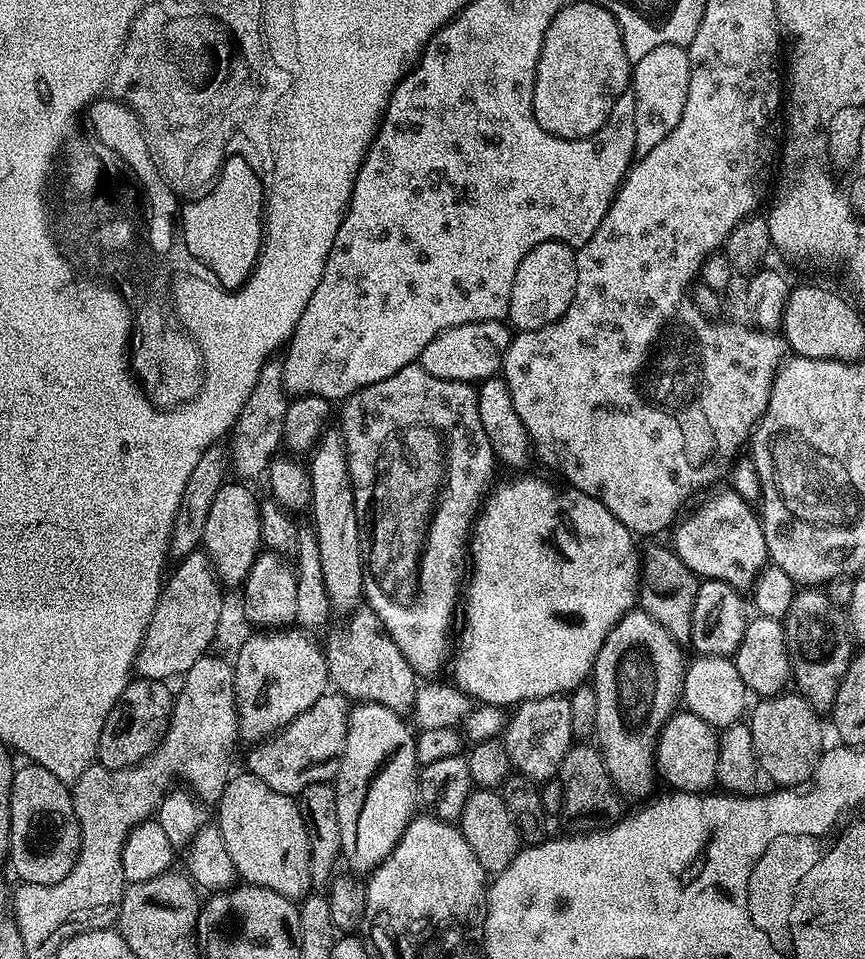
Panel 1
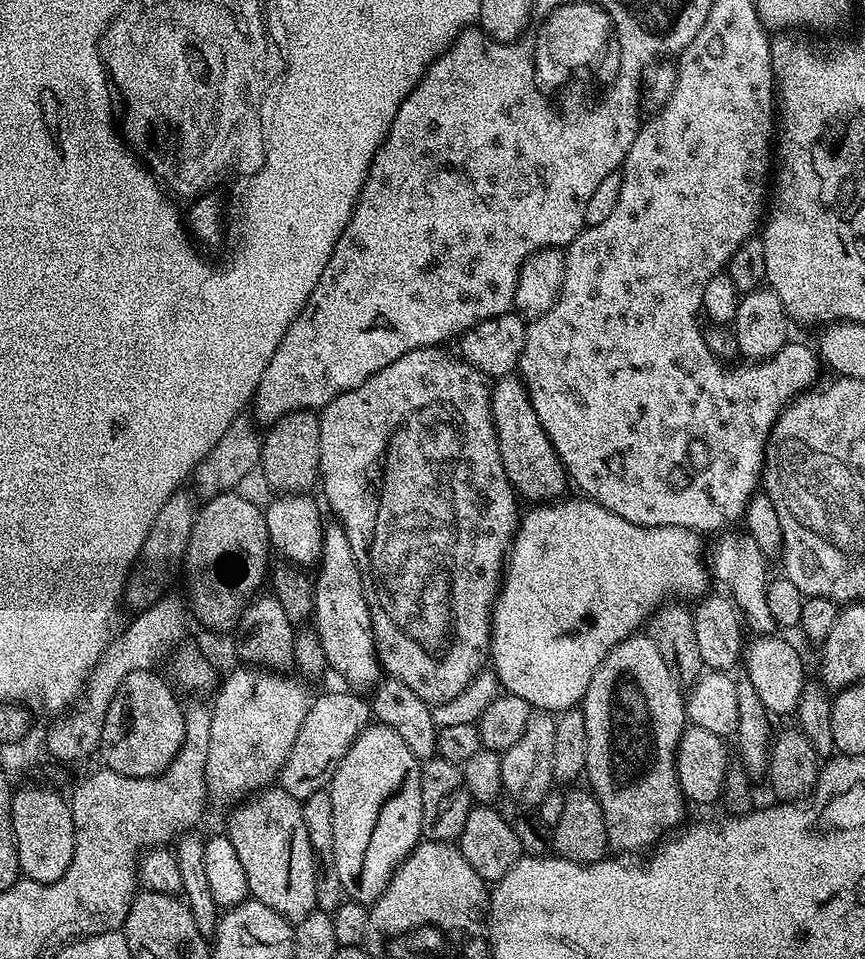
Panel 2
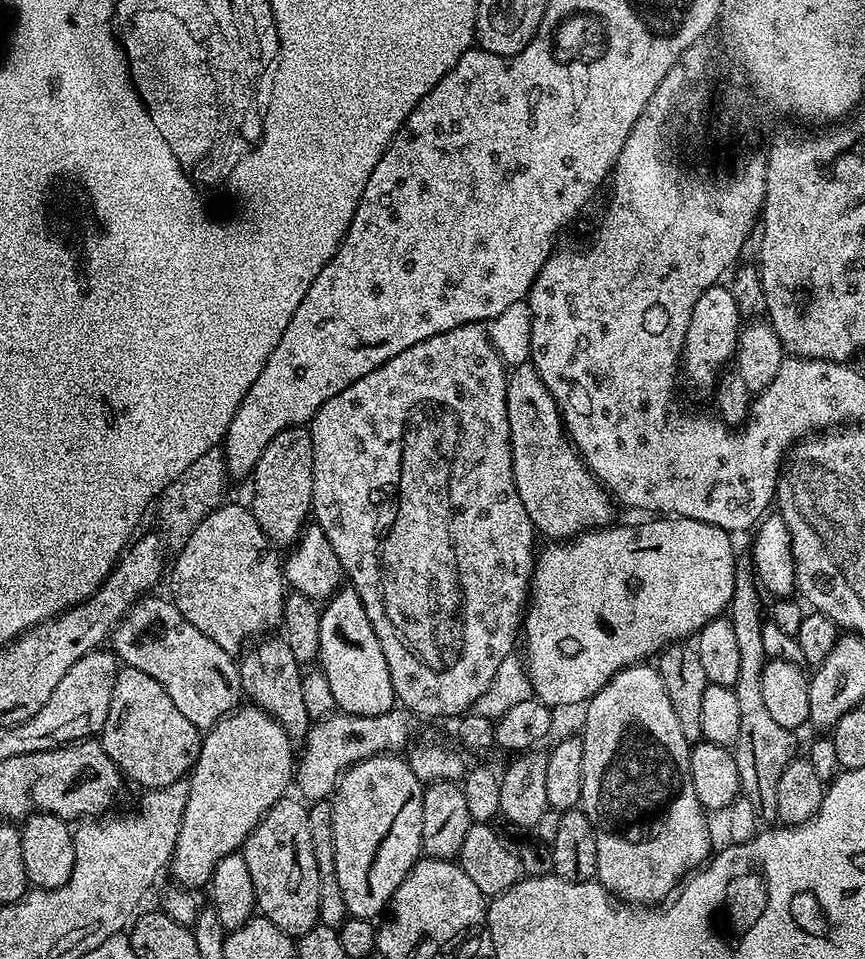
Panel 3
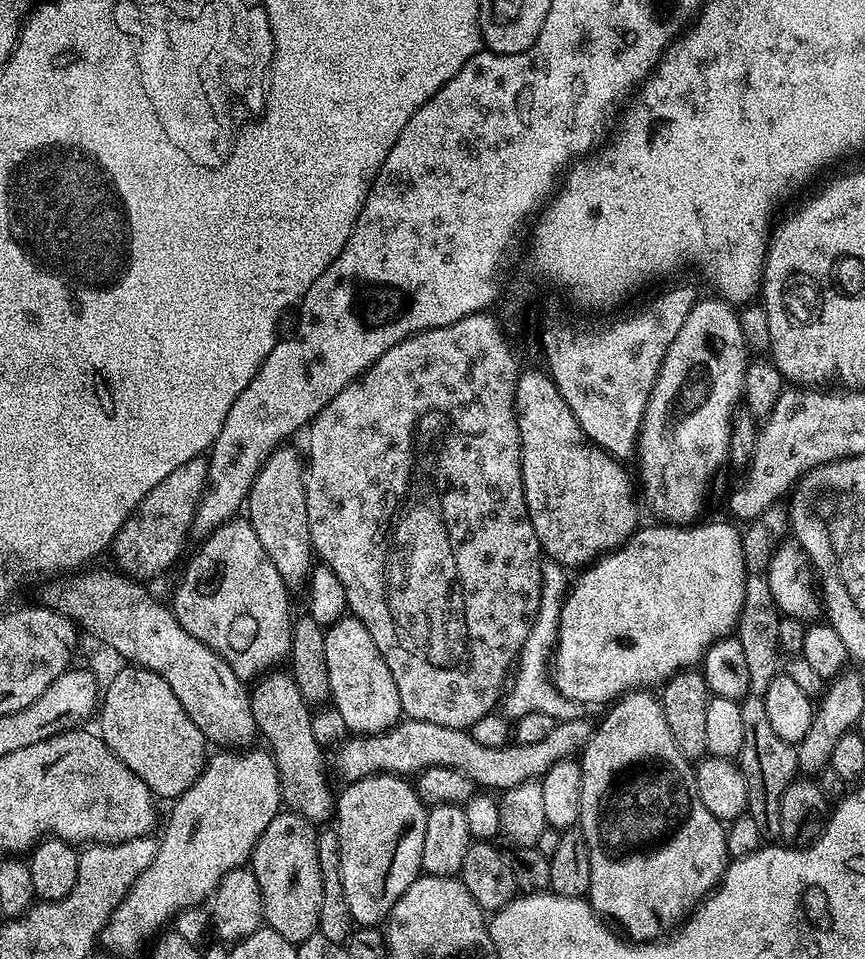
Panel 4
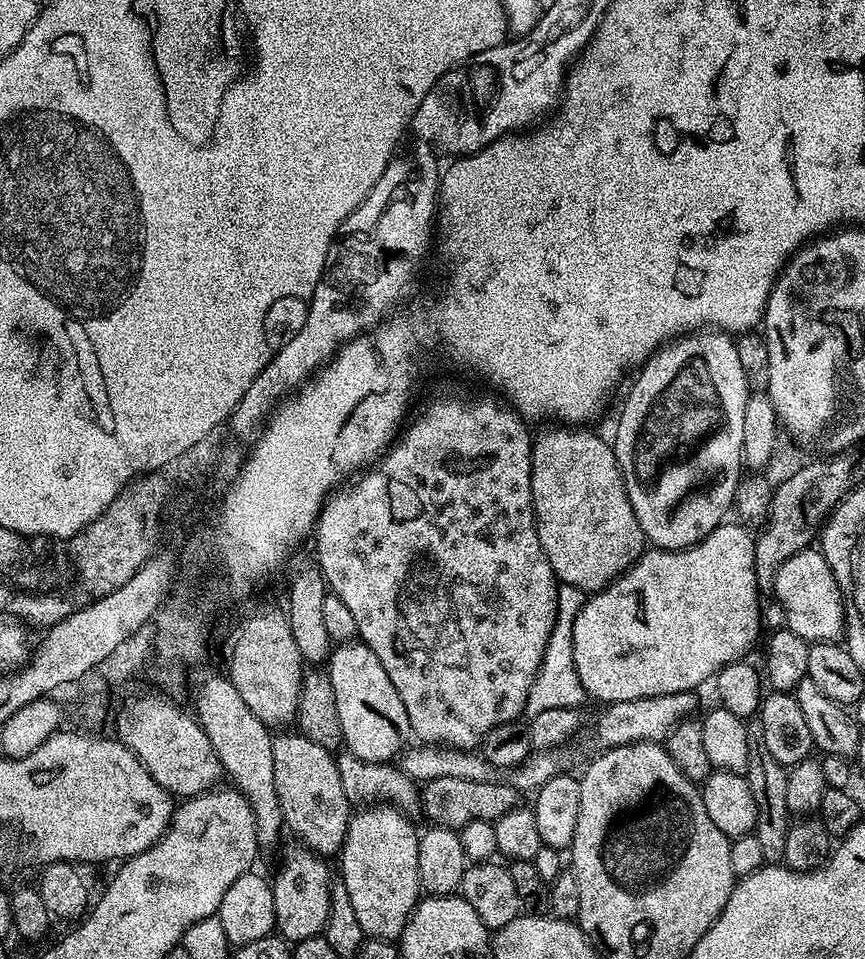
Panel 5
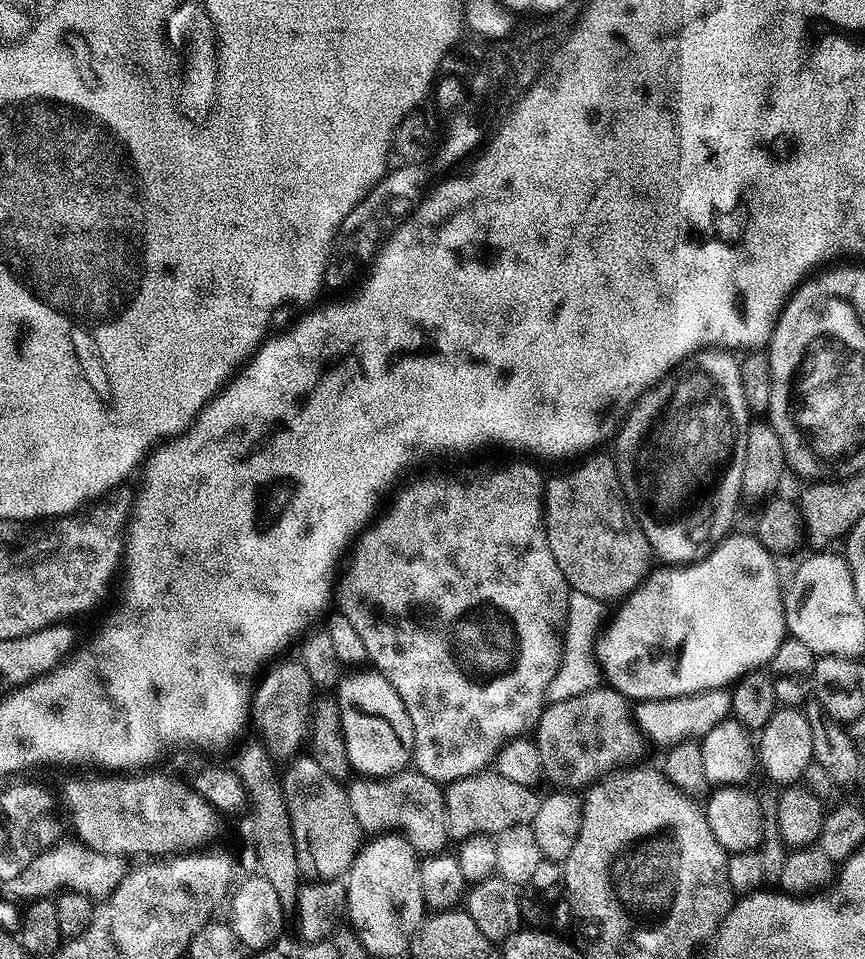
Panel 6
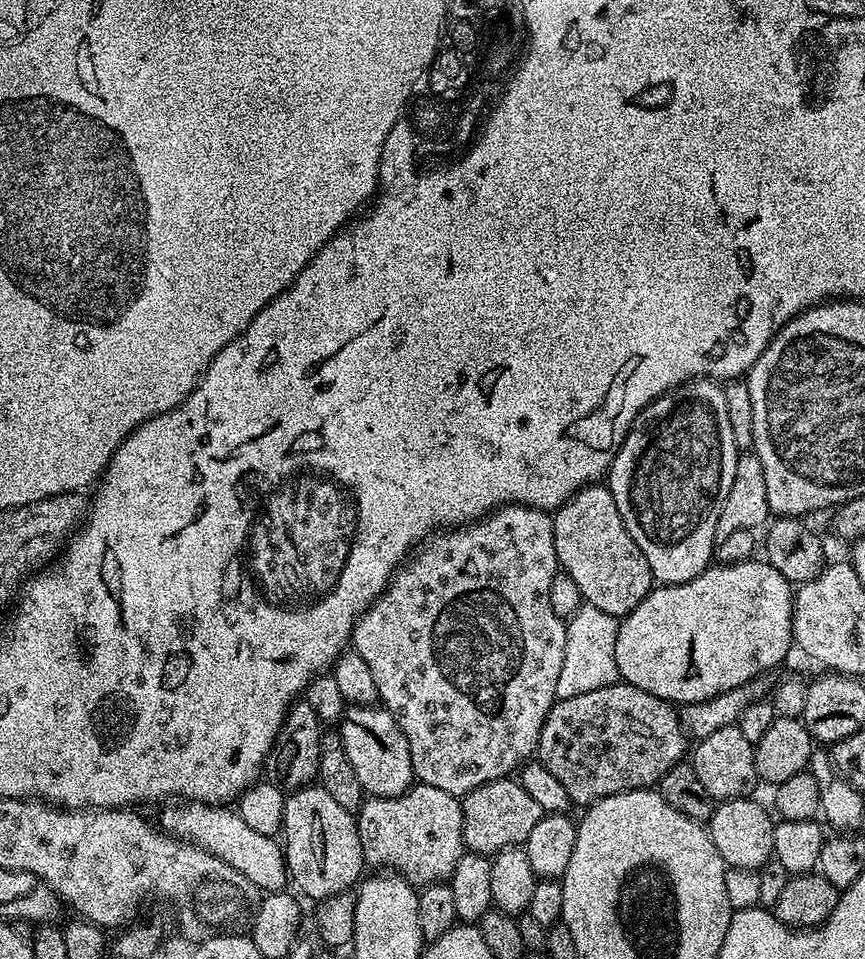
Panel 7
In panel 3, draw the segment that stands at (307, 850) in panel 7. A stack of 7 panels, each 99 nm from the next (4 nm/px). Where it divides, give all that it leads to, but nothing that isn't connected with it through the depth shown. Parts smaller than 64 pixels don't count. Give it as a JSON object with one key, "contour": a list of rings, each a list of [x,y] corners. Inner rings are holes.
{"contour":[[[272,634],[267,638],[257,639],[239,657],[238,663],[243,695],[247,699],[249,696],[252,699],[249,701],[255,707],[269,712],[280,723],[282,730],[286,730],[286,734],[292,741],[303,741],[308,735],[310,721],[302,699],[302,686],[304,685],[302,665],[294,658],[294,650],[290,650],[290,646],[286,646],[286,642],[279,635]]]}

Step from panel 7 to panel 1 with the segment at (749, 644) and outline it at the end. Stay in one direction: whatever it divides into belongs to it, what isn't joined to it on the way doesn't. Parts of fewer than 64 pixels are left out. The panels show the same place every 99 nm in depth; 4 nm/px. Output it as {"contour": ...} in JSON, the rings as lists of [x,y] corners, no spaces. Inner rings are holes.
{"contour":[[[532,476],[526,477],[525,480],[512,480],[509,484],[502,485],[500,489],[497,487],[487,497],[477,515],[470,533],[470,579],[466,584],[466,603],[462,608],[464,633],[461,634],[460,640],[458,636],[458,651],[454,656],[455,683],[463,688],[473,701],[515,706],[534,698],[570,694],[579,684],[585,683],[591,677],[592,668],[598,658],[598,650],[602,650],[602,642],[606,642],[610,630],[614,630],[617,622],[637,607],[642,567],[641,553],[639,551],[636,553],[637,537],[626,526],[622,526],[622,522],[618,522],[618,518],[614,518],[614,514],[610,514],[610,510],[606,510],[606,506],[602,506],[600,500],[590,498],[590,494],[577,488],[563,487],[559,488],[548,480],[535,480]]]}

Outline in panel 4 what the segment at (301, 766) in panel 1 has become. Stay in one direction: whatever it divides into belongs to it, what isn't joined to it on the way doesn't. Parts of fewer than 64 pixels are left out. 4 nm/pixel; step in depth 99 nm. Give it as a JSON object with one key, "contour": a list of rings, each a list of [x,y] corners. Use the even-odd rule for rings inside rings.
{"contour":[[[587,715],[573,720],[561,720],[553,723],[550,734],[546,734],[546,738],[539,742],[510,742],[505,748],[495,748],[474,742],[471,731],[462,728],[434,726],[434,722],[404,718],[393,728],[379,732],[376,736],[349,735],[335,753],[336,768],[344,782],[377,774],[408,778],[425,772],[428,768],[453,768],[462,770],[462,774],[466,774],[466,778],[470,778],[481,789],[503,790],[522,782],[539,780],[546,774],[546,770],[550,770],[550,766],[554,766],[554,762],[575,757],[592,737],[594,724],[590,720]]]}

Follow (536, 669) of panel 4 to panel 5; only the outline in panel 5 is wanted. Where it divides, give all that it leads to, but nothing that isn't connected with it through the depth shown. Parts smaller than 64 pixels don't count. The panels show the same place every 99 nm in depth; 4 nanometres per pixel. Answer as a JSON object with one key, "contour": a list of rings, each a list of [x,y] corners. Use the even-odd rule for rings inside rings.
{"contour":[[[560,584],[556,589],[556,593],[558,594],[556,625],[548,639],[540,669],[530,686],[528,697],[526,698],[526,706],[524,707],[525,713],[529,717],[542,714],[542,710],[580,708],[583,705],[583,700],[586,700],[584,687],[574,666],[574,646],[572,645],[572,624],[576,620],[576,615],[582,610],[586,593],[569,584]]]}

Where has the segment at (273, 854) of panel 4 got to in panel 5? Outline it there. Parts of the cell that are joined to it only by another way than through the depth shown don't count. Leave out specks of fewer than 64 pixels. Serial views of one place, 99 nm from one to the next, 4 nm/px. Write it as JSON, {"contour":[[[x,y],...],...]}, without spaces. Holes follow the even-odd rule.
{"contour":[[[303,846],[295,847],[285,854],[284,865],[270,880],[276,915],[275,931],[289,942],[299,942],[323,933],[330,914],[330,890],[334,879],[333,873],[328,873],[329,861],[325,857],[317,856]]]}

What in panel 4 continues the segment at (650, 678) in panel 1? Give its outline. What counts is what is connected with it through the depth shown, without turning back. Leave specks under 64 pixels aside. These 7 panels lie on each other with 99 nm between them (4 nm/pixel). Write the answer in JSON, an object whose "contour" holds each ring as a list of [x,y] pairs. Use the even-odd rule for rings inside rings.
{"contour":[[[637,690],[621,696],[607,709],[609,712],[604,721],[595,725],[592,737],[588,739],[578,756],[582,770],[582,786],[580,787],[582,802],[580,803],[578,831],[584,835],[590,862],[590,886],[586,899],[597,914],[607,918],[613,925],[615,925],[614,923],[621,924],[629,932],[627,935],[636,942],[656,942],[665,934],[679,929],[700,907],[702,901],[716,891],[720,881],[724,879],[724,871],[730,863],[726,850],[725,825],[716,820],[714,814],[710,814],[710,810],[706,810],[706,806],[702,806],[702,798],[698,798],[698,786],[693,765],[682,754],[682,750],[678,750],[678,746],[674,746],[674,738],[670,734],[670,726],[666,726],[666,718],[659,699],[652,695],[651,691]]]}

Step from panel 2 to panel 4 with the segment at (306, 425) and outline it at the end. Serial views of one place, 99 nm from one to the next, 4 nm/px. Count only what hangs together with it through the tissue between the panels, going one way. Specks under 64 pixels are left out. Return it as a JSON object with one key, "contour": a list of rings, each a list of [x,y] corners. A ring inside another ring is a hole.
{"contour":[[[281,446],[268,455],[262,470],[254,478],[246,501],[246,519],[254,526],[262,550],[274,562],[274,570],[282,574],[282,582],[289,589],[303,585],[312,575],[314,553],[310,538],[310,518],[306,518],[304,493],[305,461],[289,446]]]}

